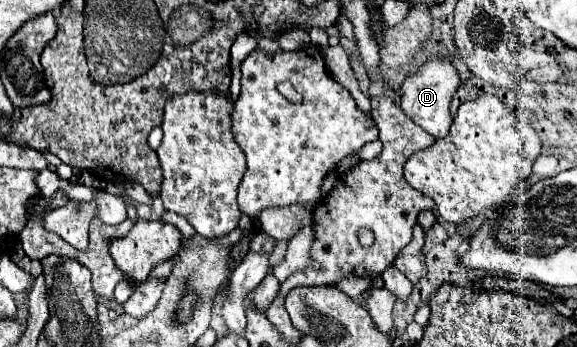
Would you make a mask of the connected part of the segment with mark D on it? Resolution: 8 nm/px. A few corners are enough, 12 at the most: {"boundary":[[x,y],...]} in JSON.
{"boundary":[[434,58],[402,86],[402,110],[434,138],[452,124],[456,68]]}

